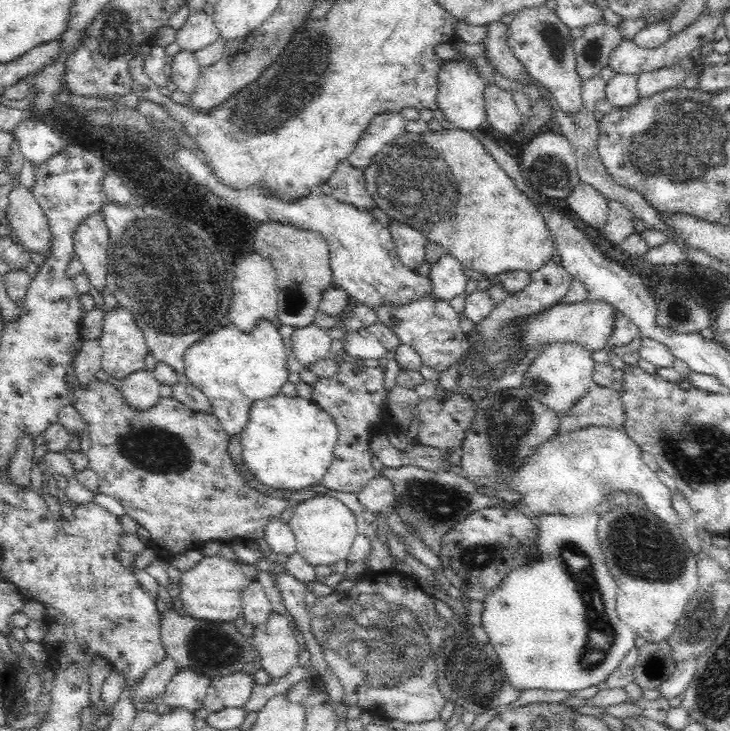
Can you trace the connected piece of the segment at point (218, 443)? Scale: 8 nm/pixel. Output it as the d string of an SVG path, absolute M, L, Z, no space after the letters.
M92 380L90 385L84 389L73 384L73 400L75 400L75 410L80 414L83 422L86 424L88 430L88 438L90 438L90 449L87 453L87 461L90 470L93 470L98 477L98 490L106 496L112 496L114 500L118 501L118 504L122 506L124 514L131 516L144 530L148 530L150 534L149 545L156 552L159 560L171 559L184 554L184 552L190 552L192 549L198 549L201 544L206 541L218 541L218 543L224 543L229 545L235 543L240 539L255 541L256 538L262 538L265 534L265 526L272 518L277 518L279 514L282 514L284 510L296 506L299 502L291 497L276 497L273 495L266 495L259 489L250 486L246 477L240 473L236 463L230 458L230 452L228 452L228 435L223 431L222 426L219 424L217 417L214 415L202 414L192 412L188 406L184 405L181 401L174 399L174 397L161 397L156 406L150 408L149 411L140 412L135 411L134 408L128 407L126 399L122 398L122 394L119 394L119 390L114 386L114 382L104 382Z

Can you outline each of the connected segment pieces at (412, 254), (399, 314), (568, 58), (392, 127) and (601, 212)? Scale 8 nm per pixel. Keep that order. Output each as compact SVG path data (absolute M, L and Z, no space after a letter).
M391 218L389 231L396 249L398 249L398 258L402 264L412 270L415 270L425 262L427 237L420 231L406 226L402 221L396 221Z
M427 294L426 297L418 297L410 305L399 306L398 309L390 306L390 302L384 302L383 306L374 312L380 323L396 333L401 345L410 347L418 354L423 366L434 368L438 374L457 364L465 354L465 343L469 335L461 330L459 315L448 301L440 301Z
M546 3L519 8L507 25L507 45L512 56L520 61L537 86L556 99L565 113L573 113L583 108L584 81L576 68L575 39L570 30L558 13Z
M378 113L369 122L366 130L362 132L354 150L349 154L347 162L352 168L363 169L371 163L373 156L385 144L392 142L398 135L404 134L406 120L400 113Z
M581 181L572 189L564 203L582 222L586 222L592 228L602 229L608 218L608 202L598 189Z

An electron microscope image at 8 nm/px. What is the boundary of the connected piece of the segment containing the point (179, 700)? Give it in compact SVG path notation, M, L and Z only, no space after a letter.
M180 669L170 679L163 692L163 703L171 710L185 708L196 712L204 708L211 679L193 669Z

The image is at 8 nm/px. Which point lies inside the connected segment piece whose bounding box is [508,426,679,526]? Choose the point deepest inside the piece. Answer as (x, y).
(572, 472)

